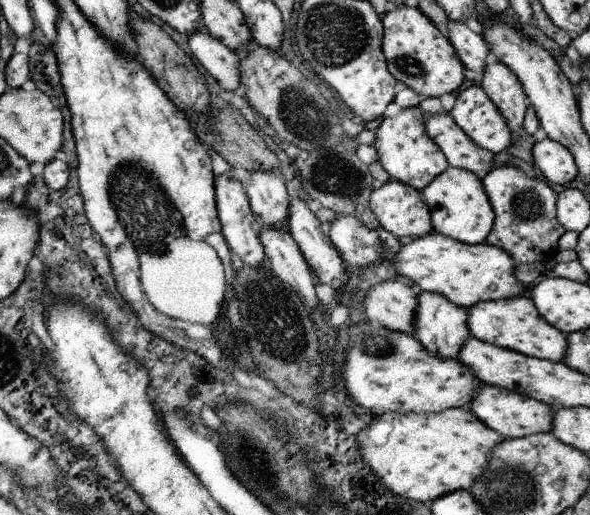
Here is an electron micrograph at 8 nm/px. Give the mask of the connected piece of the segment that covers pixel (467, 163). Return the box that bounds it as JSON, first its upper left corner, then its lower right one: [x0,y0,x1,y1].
[424,113,499,177]

